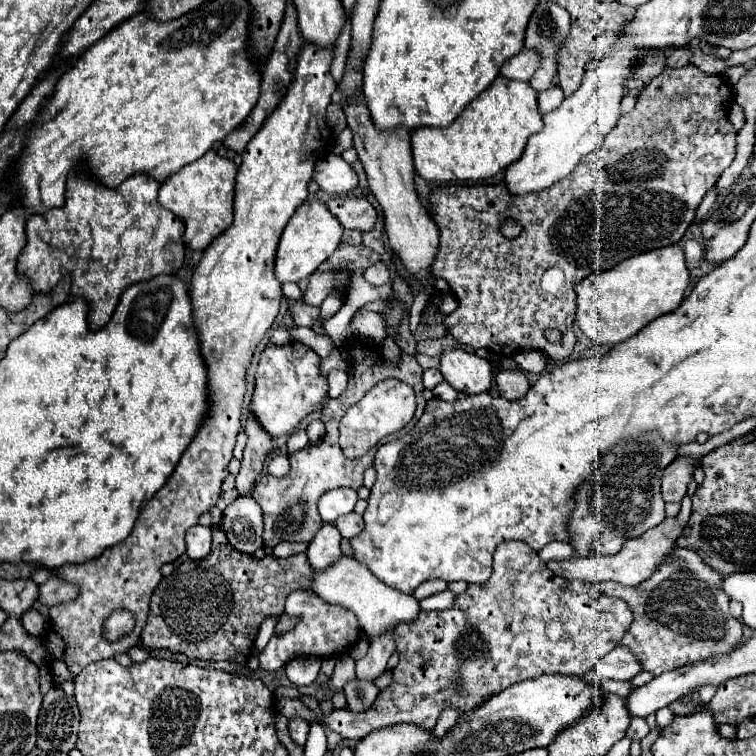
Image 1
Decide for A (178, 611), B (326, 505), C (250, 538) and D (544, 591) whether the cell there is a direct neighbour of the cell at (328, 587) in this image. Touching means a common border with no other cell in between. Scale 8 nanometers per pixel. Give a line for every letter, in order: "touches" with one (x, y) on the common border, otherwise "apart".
A: touches (310, 580)
B: apart
C: apart
D: touches (410, 620)

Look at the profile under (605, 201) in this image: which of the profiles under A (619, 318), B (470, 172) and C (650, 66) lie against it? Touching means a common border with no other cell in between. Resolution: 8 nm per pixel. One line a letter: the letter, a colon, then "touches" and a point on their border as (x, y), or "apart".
A: touches (615, 265)
B: touches (449, 183)
C: touches (656, 76)

